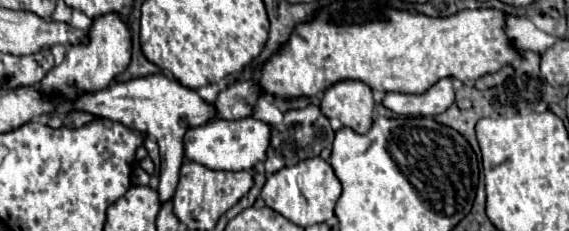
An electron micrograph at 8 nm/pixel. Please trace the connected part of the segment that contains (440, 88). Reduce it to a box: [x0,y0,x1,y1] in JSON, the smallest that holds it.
[383,78,455,116]

